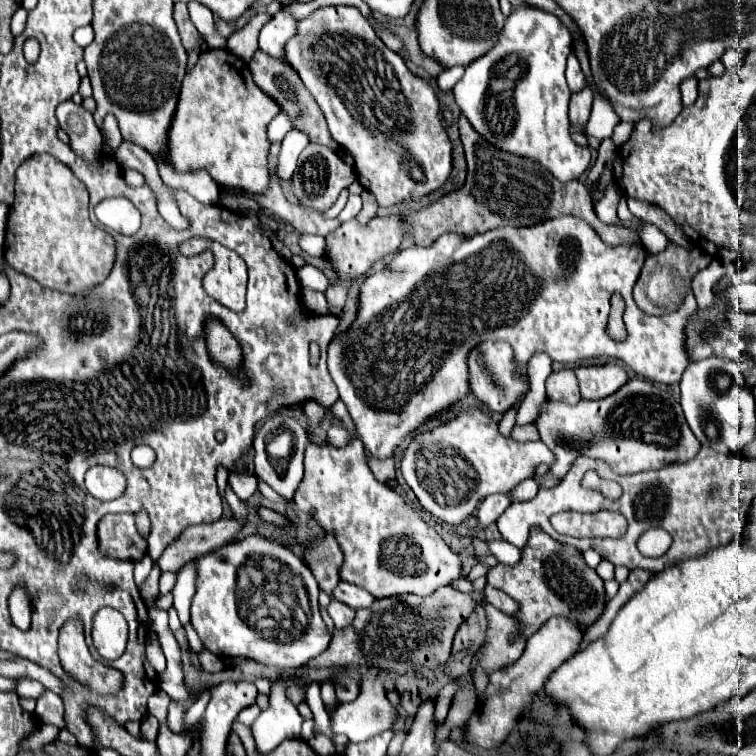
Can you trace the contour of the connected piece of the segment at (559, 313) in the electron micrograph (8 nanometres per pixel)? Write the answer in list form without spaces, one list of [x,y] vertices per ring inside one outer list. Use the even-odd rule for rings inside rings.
[[[558,216],[552,220],[546,220],[542,224],[530,226],[530,228],[512,228],[512,226],[502,226],[496,230],[488,230],[484,234],[476,234],[470,238],[458,236],[458,234],[442,234],[430,248],[420,248],[420,246],[412,246],[402,250],[392,262],[390,266],[394,268],[394,272],[376,272],[372,276],[368,276],[364,280],[364,284],[360,286],[358,292],[358,312],[354,322],[350,324],[350,328],[338,336],[332,338],[332,344],[328,346],[328,370],[332,380],[336,382],[338,390],[340,390],[340,400],[344,400],[344,404],[350,410],[352,420],[356,422],[356,428],[360,432],[360,438],[364,442],[364,446],[368,448],[368,452],[374,458],[388,458],[394,454],[396,448],[402,448],[408,440],[408,436],[434,412],[452,406],[454,402],[462,400],[468,394],[468,366],[466,366],[466,356],[468,352],[480,344],[482,340],[506,340],[508,344],[512,344],[514,348],[514,356],[516,360],[526,368],[528,360],[536,354],[536,352],[546,352],[552,360],[558,362],[576,362],[576,360],[584,360],[584,358],[618,358],[624,364],[628,364],[638,376],[644,376],[652,382],[658,384],[676,384],[682,378],[682,372],[686,370],[690,358],[688,358],[688,350],[684,344],[684,326],[688,324],[688,318],[694,316],[696,312],[696,302],[694,298],[688,298],[676,312],[666,314],[666,316],[648,316],[646,312],[642,312],[634,300],[632,300],[632,288],[638,280],[638,274],[642,270],[644,264],[644,250],[640,246],[606,246],[600,236],[580,218],[574,216]],[[614,292],[620,292],[624,302],[626,302],[626,312],[624,312],[624,322],[626,322],[626,330],[628,336],[620,342],[612,340],[610,334],[606,332],[606,324],[608,324],[608,310],[610,310],[610,296]]]

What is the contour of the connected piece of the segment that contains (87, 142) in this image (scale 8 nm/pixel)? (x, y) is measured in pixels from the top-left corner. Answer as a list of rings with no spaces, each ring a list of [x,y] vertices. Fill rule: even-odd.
[[[68,100],[56,108],[56,116],[60,128],[70,136],[72,150],[84,160],[96,160],[102,152],[102,134],[92,120],[92,112]]]

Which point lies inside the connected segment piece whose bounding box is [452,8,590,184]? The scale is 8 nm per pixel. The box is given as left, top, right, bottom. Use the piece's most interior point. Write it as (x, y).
(516, 96)

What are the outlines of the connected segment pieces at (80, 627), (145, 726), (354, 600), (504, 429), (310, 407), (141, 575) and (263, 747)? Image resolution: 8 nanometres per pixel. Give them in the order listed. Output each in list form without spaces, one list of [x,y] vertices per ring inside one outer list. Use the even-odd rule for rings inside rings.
[[[72,616],[60,628],[58,655],[64,671],[80,684],[100,694],[116,694],[122,688],[122,672],[92,658],[84,640],[84,624],[78,616]]]
[[[147,715],[141,721],[141,734],[143,739],[155,741],[159,730],[159,722],[153,715]]]
[[[338,582],[338,586],[336,586],[334,592],[332,592],[332,598],[348,604],[348,606],[354,608],[354,610],[364,608],[364,606],[370,606],[370,604],[376,600],[376,598],[372,598],[370,592],[358,588],[358,586],[354,586],[354,584],[346,584],[346,582]]]
[[[510,408],[510,410],[504,414],[502,422],[498,424],[502,436],[510,436],[510,432],[512,432],[512,428],[514,428],[514,416],[516,416],[516,408]]]
[[[310,400],[310,402],[304,402],[304,406],[302,406],[302,412],[304,412],[304,416],[306,416],[306,432],[308,432],[308,434],[310,434],[314,428],[322,426],[324,416],[326,416],[324,408],[316,403],[317,402]]]
[[[144,556],[144,558],[135,562],[134,579],[137,586],[141,586],[146,578],[148,578],[150,568],[152,568],[152,560],[150,560],[150,556]]]
[[[272,682],[268,698],[268,710],[262,710],[252,724],[256,750],[262,754],[272,752],[272,748],[276,748],[284,738],[300,738],[300,712],[288,700],[286,688]]]

